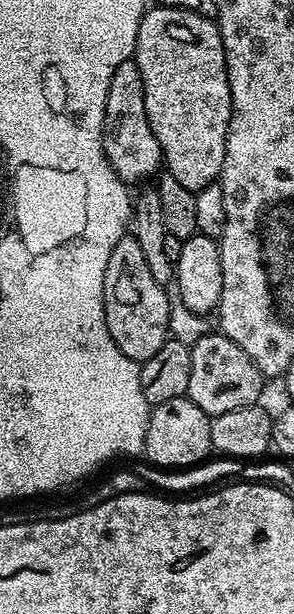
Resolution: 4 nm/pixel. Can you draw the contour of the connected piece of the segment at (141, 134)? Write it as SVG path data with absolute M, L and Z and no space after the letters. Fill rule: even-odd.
M134 60L123 61L109 83L109 95L105 103L105 123L103 124L103 150L113 167L113 171L125 183L154 178L163 165L163 152L157 143L157 135L149 127L145 115L145 95L141 83L141 71Z

